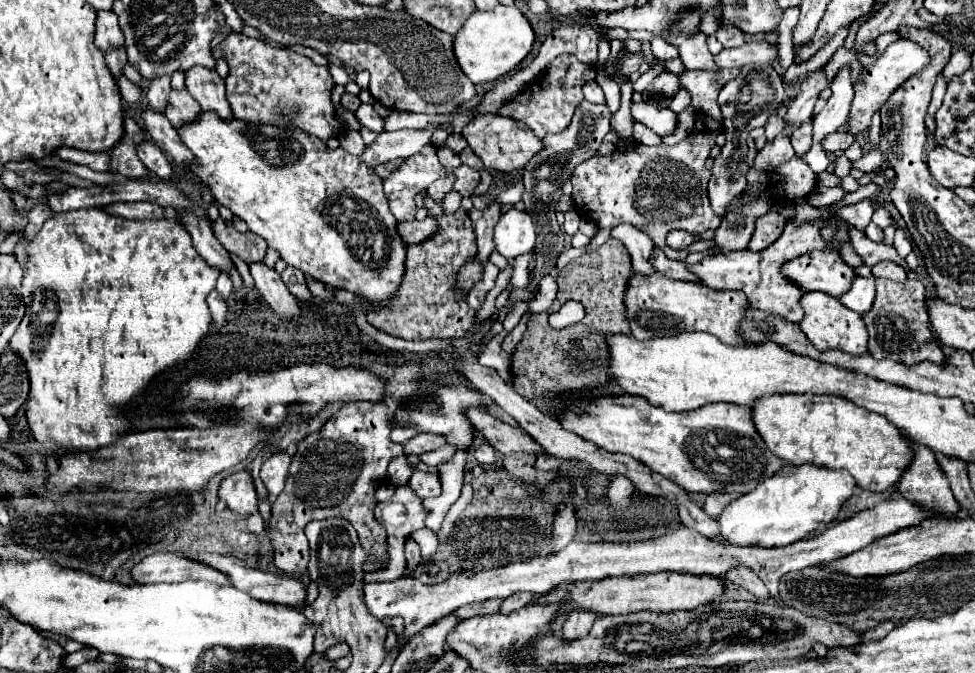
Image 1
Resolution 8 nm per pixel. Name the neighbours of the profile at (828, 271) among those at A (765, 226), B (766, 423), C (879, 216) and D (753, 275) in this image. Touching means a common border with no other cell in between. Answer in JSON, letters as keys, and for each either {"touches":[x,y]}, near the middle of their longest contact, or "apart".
{"A":"apart","B":"apart","C":"apart","D":{"touches":[792,259]}}

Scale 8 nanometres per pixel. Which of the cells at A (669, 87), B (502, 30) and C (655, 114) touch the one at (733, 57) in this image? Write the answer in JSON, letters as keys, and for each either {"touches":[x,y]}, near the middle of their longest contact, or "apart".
{"A":"apart","B":"apart","C":"apart"}

